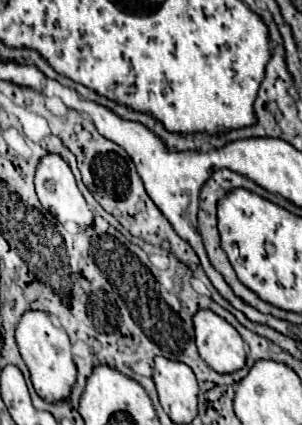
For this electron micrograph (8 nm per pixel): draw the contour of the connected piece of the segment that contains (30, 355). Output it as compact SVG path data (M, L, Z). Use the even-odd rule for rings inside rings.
M26 310L16 326L16 342L20 354L30 370L32 384L44 400L64 400L70 394L72 384L76 382L76 364L70 354L70 340L62 326L56 326L48 312L44 310Z

